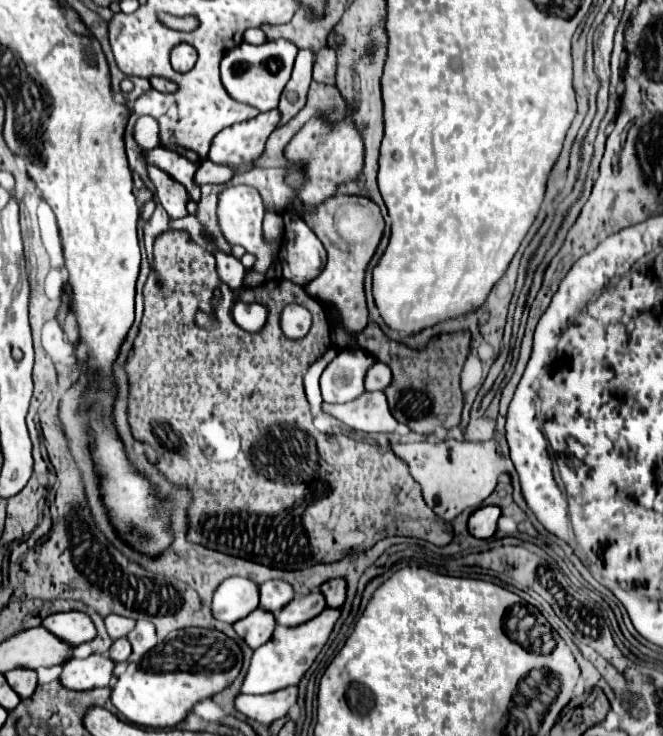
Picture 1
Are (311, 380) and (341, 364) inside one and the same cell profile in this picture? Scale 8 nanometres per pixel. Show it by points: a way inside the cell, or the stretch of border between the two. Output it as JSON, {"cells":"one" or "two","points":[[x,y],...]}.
{"cells":"two","points":[[324,403],[320,391],[320,377],[323,373],[323,370],[325,370],[325,368],[328,366],[328,363],[340,352],[340,348]]}

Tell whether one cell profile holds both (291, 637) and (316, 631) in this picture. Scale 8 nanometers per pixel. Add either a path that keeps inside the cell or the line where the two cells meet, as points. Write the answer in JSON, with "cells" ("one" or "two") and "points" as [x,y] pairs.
{"cells":"one","points":[[303,640]]}

